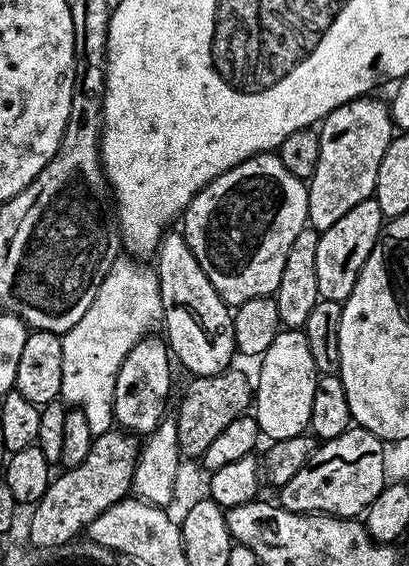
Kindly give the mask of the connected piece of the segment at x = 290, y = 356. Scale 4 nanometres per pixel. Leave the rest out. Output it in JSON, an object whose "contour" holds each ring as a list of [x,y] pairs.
{"contour":[[[297,328],[278,330],[275,340],[271,340],[271,348],[261,355],[259,365],[257,378],[255,374],[255,417],[262,435],[278,442],[306,433],[311,420],[311,399],[315,396],[319,375],[304,333]]]}

